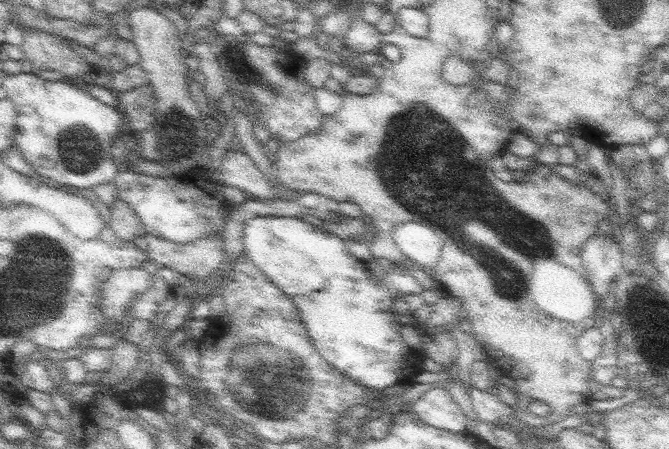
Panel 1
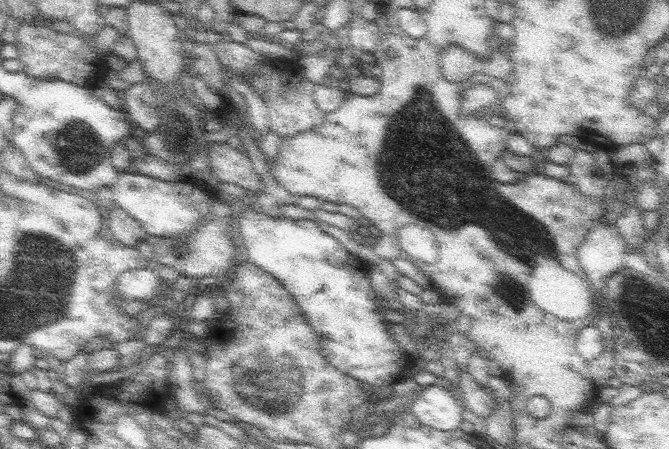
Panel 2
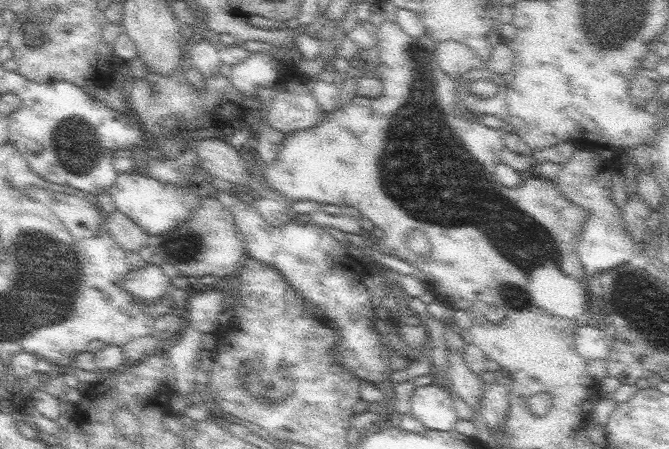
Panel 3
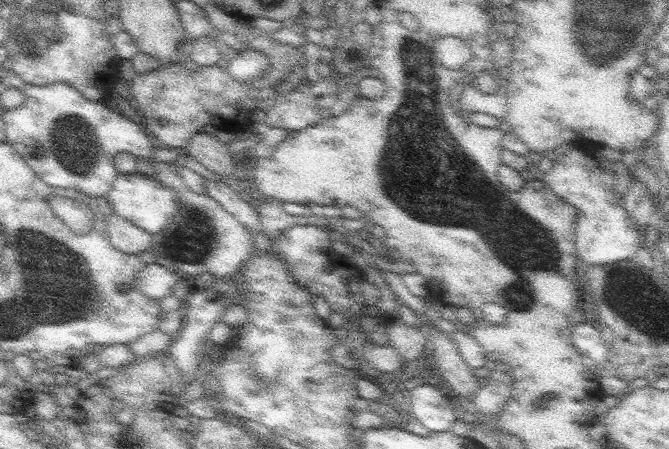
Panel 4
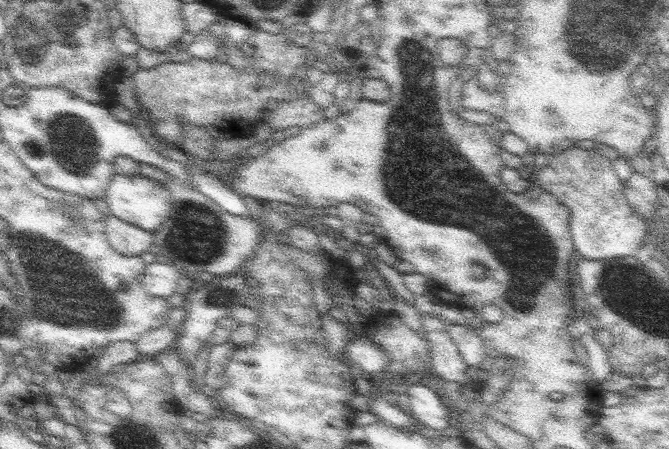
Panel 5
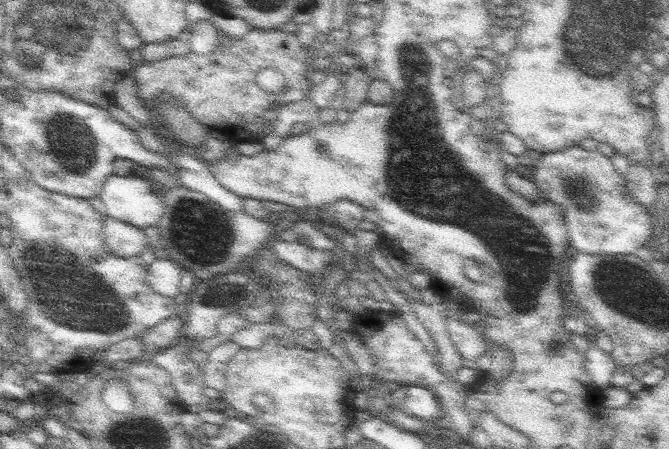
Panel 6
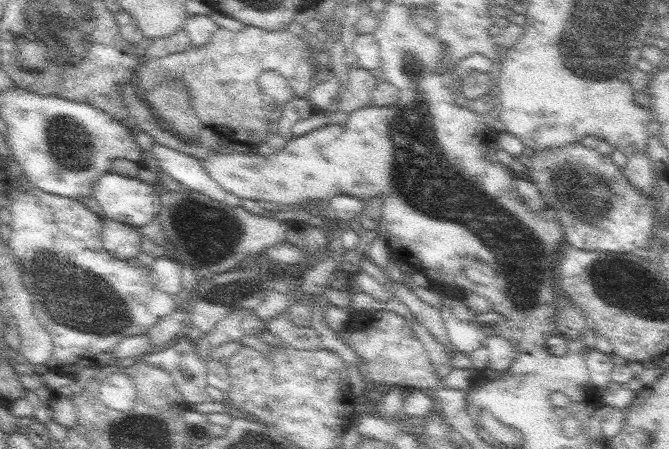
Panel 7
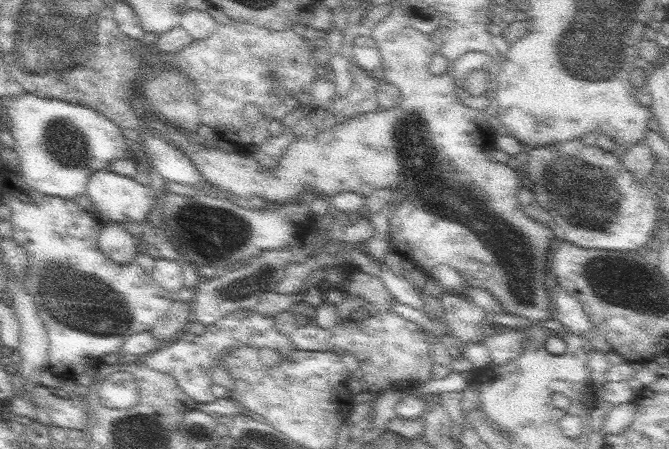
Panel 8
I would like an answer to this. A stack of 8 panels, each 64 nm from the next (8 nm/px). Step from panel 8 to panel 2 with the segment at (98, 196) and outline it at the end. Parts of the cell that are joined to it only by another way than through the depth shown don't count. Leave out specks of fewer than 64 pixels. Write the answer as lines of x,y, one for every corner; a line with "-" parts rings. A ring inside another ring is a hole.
133,170
119,172
119,178
111,186
111,192
115,206
125,214
131,214
131,218
135,218
149,236
177,236
193,230
201,220
211,216
209,206
213,200
219,198
217,194
203,190
203,186
193,180
165,182
147,174
137,174

